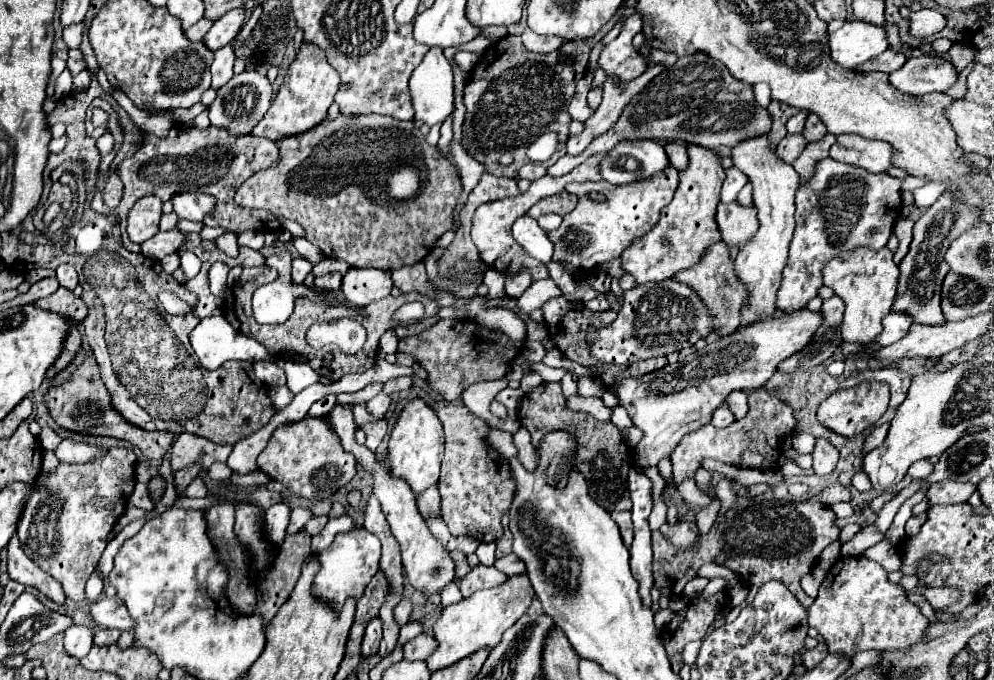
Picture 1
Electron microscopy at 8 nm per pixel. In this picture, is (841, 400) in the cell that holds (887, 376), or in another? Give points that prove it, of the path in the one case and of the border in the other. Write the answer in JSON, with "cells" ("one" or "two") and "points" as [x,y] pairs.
{"cells":"two","points":[[837,390],[851,389],[857,387],[860,383],[863,382],[885,383],[889,387],[889,409]]}

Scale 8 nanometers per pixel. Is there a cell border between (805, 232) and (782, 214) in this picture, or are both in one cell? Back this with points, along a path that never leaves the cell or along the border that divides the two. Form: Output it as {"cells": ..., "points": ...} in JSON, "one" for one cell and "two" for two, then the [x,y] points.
{"cells":"two","points":[[777,307],[777,292],[782,282],[782,271],[788,262],[790,241],[792,241],[795,231],[795,196],[799,185]]}

